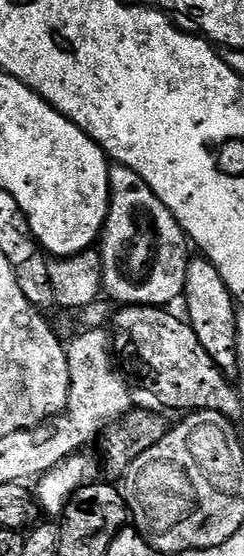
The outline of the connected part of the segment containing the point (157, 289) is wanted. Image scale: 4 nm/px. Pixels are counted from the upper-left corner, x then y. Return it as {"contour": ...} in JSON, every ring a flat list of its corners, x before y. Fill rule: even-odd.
{"contour":[[122,165,111,167,111,208,107,214,107,220,103,226,101,236,101,254,103,257,103,288,108,296,116,304,134,305,137,307,153,307,156,305,171,305,175,298,182,296,187,290,187,264,189,262,189,240,183,231,182,225,173,217,169,209,153,193,149,185,133,169],[135,206,145,206,152,211,154,216,153,225,156,232,161,233,161,249,163,245,163,261,161,269,148,270,141,278,140,284,131,283,119,275,118,258,121,244,131,236,131,215,134,214],[163,271,179,271,179,275,166,275],[109,294,111,295,109,295]]}

